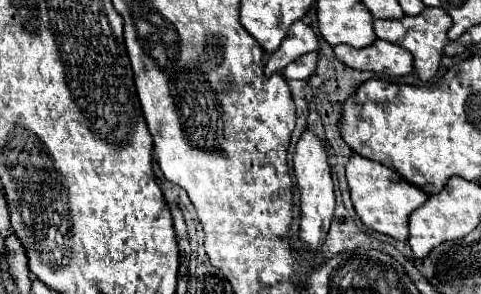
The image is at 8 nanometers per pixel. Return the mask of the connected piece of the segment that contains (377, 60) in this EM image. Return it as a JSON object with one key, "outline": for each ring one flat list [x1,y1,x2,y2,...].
{"outline":[[375,40,367,48,351,48,339,44,333,48,335,58,349,68,355,70,373,70,383,72,387,76,405,76,413,72,413,56,405,48,397,44,389,44,387,40]]}

